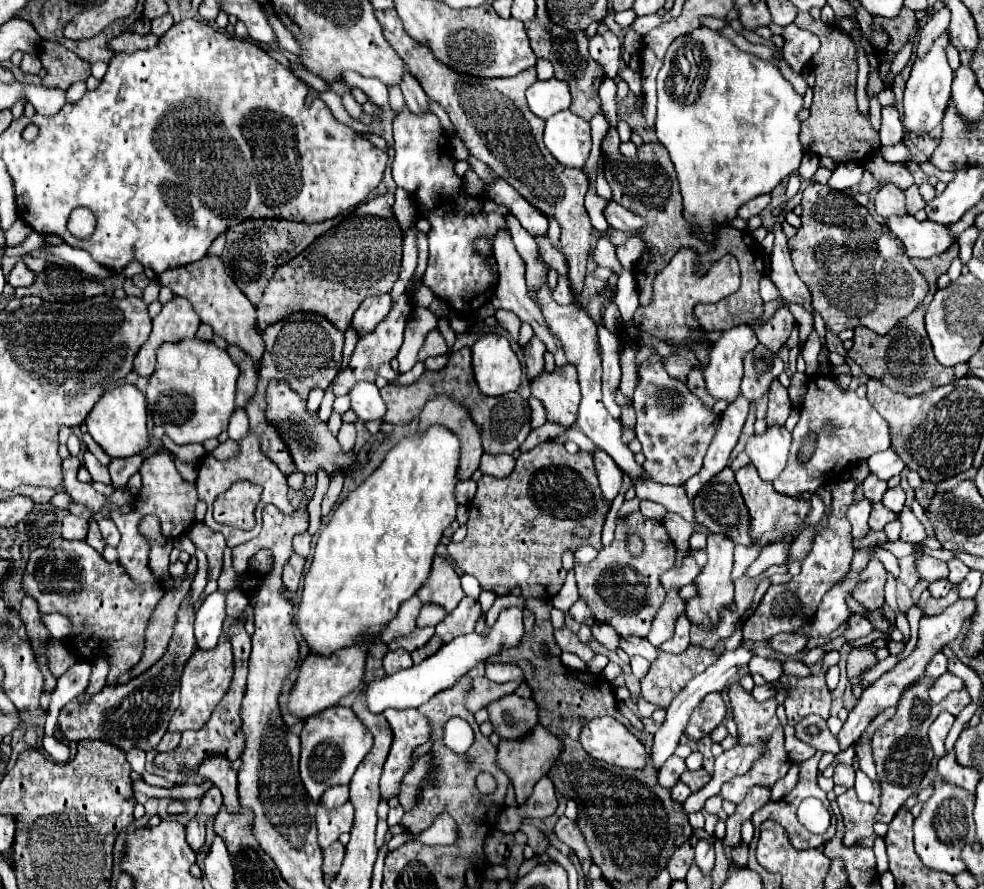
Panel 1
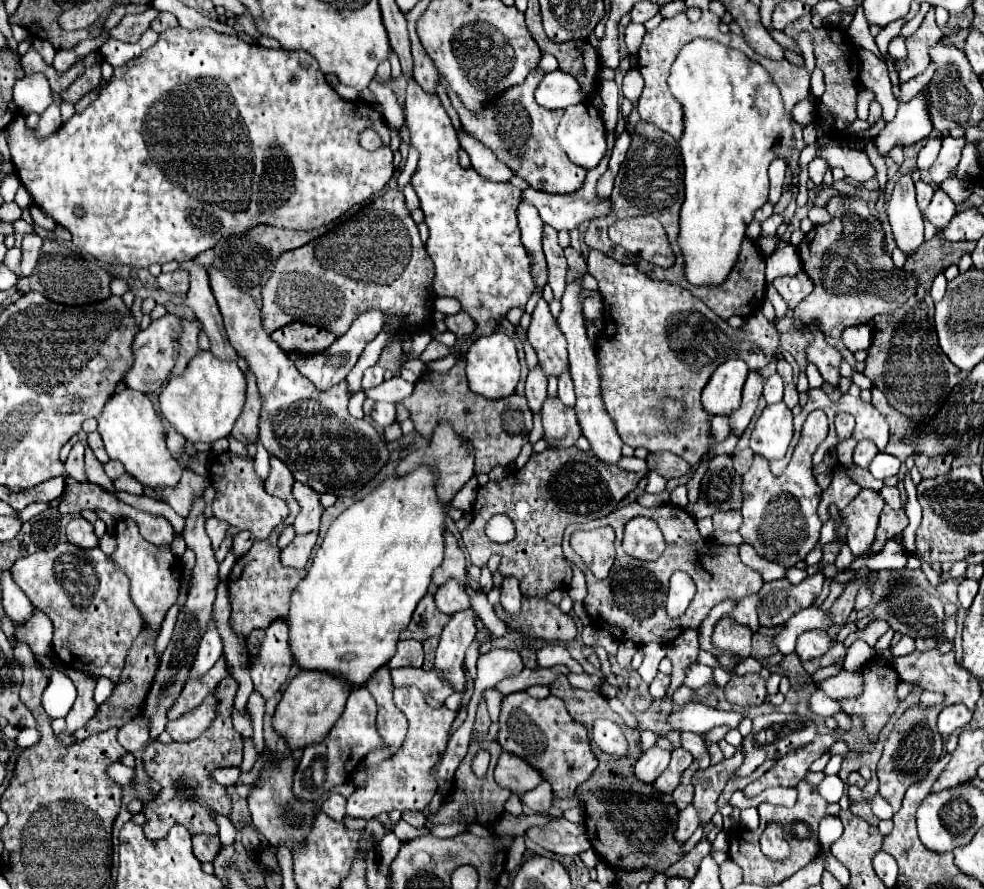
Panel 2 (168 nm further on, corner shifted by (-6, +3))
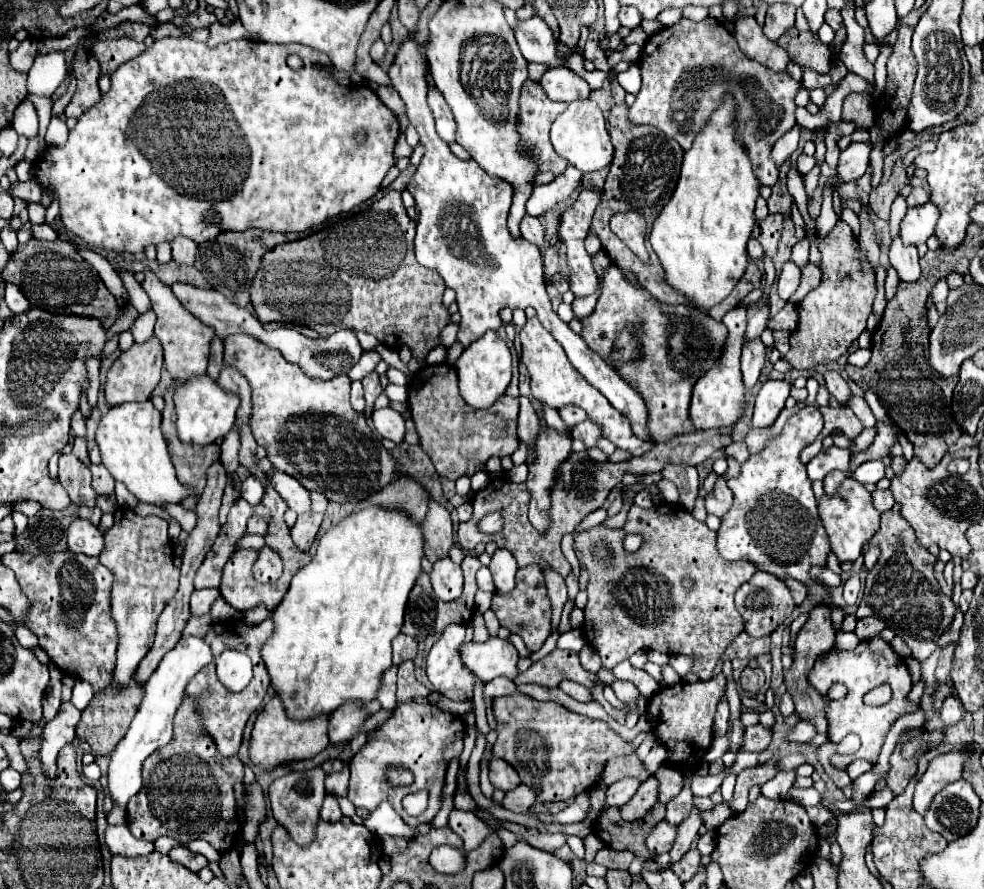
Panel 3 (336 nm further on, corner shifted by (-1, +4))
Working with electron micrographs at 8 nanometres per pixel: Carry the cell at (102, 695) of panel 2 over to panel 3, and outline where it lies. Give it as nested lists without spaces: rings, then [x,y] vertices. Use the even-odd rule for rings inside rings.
[[[77,680],[75,686],[73,686],[73,698],[71,698],[71,704],[77,708],[77,710],[83,710],[89,700],[93,698],[93,688],[89,682],[83,682],[83,680]]]

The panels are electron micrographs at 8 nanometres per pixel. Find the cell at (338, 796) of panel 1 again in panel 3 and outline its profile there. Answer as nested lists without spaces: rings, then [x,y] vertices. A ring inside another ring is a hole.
[[[325,796],[323,808],[321,808],[321,818],[323,818],[323,820],[327,820],[327,822],[337,822],[339,818],[343,818],[341,808],[339,808],[339,804],[337,804],[337,798],[335,798],[335,796]]]

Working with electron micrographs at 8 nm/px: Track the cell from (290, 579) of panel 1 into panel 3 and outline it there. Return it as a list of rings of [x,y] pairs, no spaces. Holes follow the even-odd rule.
[[[307,512],[303,516],[297,518],[295,526],[291,528],[291,536],[293,536],[293,542],[303,550],[307,552],[317,536],[317,530],[321,526],[321,520],[323,520],[323,514],[315,514],[315,512]]]

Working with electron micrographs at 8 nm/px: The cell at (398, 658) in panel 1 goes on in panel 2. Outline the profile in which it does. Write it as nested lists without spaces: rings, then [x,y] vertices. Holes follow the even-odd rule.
[[[398,641],[398,651],[396,655],[390,659],[390,669],[394,667],[422,667],[424,661],[424,651],[422,651],[422,643],[418,641]]]

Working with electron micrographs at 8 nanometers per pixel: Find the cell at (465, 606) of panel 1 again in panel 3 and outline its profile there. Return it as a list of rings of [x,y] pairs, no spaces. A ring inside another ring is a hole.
[[[451,624],[433,644],[427,656],[427,676],[433,688],[451,700],[471,700],[477,678],[463,666],[459,646],[465,640],[465,626]]]

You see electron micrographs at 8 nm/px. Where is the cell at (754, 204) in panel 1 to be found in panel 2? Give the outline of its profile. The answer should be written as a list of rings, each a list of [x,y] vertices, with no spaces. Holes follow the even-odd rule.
[[[776,159],[770,165],[770,197],[768,197],[768,203],[772,203],[772,205],[776,205],[780,195],[782,195],[784,171],[786,171],[786,163],[782,159]]]

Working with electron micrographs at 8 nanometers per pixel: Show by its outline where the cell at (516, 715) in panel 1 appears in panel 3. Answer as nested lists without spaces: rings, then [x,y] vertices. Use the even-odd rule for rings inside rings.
[[[513,692],[511,696],[495,698],[493,710],[495,710],[495,718],[499,722],[499,726],[497,726],[499,736],[497,736],[497,744],[493,748],[493,756],[509,762],[517,770],[521,784],[535,788],[537,802],[565,802],[569,798],[575,798],[579,792],[591,790],[609,758],[633,754],[637,750],[637,746],[641,744],[641,740],[647,736],[647,733],[640,733],[635,740],[625,740],[619,734],[615,734],[607,726],[605,720],[593,720],[583,714],[571,712],[557,702],[539,702],[521,692]]]

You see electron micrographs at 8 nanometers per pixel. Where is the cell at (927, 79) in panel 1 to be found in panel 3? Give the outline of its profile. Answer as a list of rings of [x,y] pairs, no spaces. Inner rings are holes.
[[[849,144],[849,148],[843,150],[839,156],[837,178],[841,182],[859,180],[869,166],[869,154],[871,154],[869,144]]]

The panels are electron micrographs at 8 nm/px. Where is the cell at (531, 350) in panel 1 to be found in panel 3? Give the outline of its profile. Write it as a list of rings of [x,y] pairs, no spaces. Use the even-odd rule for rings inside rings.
[[[521,396],[519,398],[519,420],[517,420],[517,436],[523,444],[529,444],[527,446],[527,460],[525,464],[531,464],[531,460],[535,460],[535,456],[531,456],[531,444],[535,442],[535,436],[539,436],[539,418],[531,406],[531,400]]]

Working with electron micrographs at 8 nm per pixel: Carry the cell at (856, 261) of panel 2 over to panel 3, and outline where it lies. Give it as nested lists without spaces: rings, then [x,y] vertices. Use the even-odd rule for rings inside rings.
[[[839,220],[829,236],[819,242],[819,250],[823,254],[823,278],[819,288],[809,292],[799,304],[799,324],[797,330],[791,334],[791,350],[783,358],[797,370],[813,370],[817,366],[835,362],[841,354],[845,354],[865,330],[873,298],[877,294],[873,268],[859,252],[853,232],[843,220]]]

